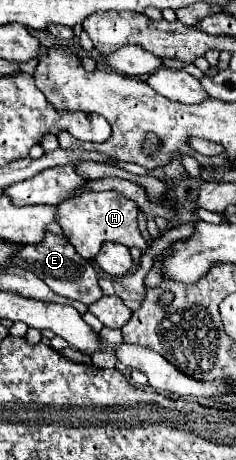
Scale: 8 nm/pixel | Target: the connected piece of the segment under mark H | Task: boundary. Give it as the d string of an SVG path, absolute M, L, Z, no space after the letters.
M88 191L56 207L56 221L64 229L68 241L76 247L76 251L84 259L94 259L104 241L122 243L128 249L140 249L142 253L149 251L151 247L138 229L136 215L138 215L136 203L116 191L100 191L100 193Z

